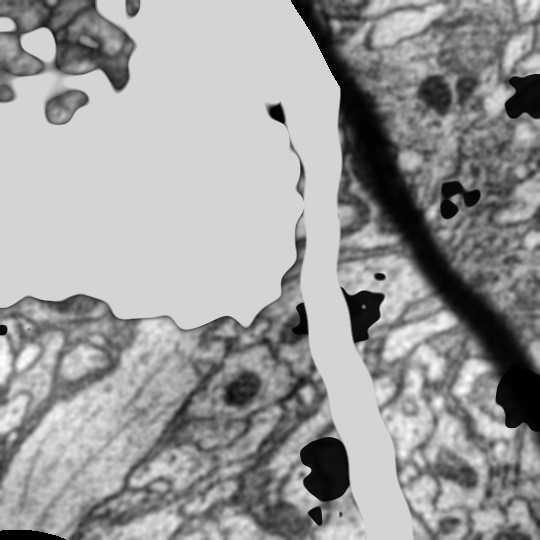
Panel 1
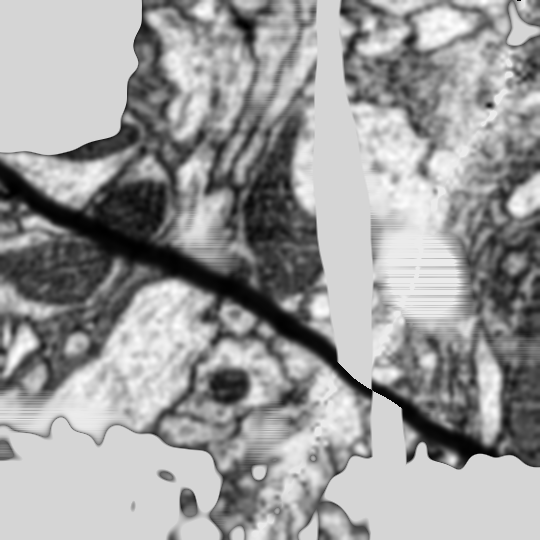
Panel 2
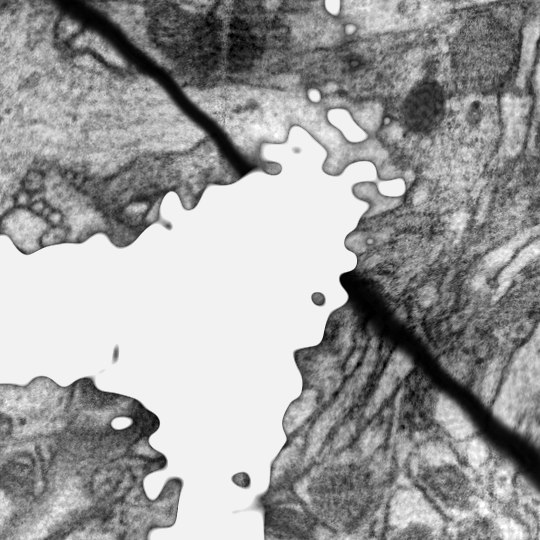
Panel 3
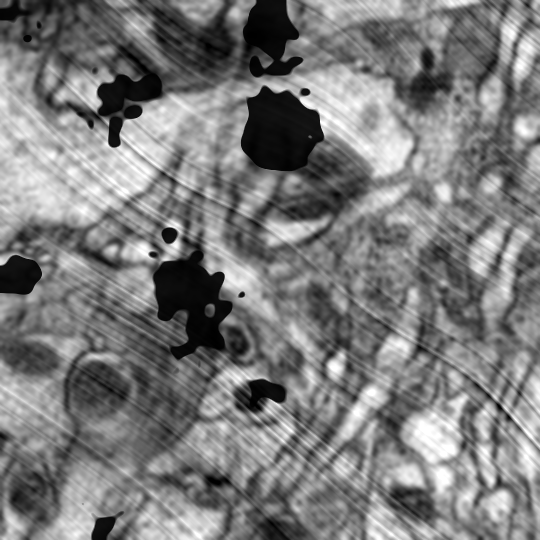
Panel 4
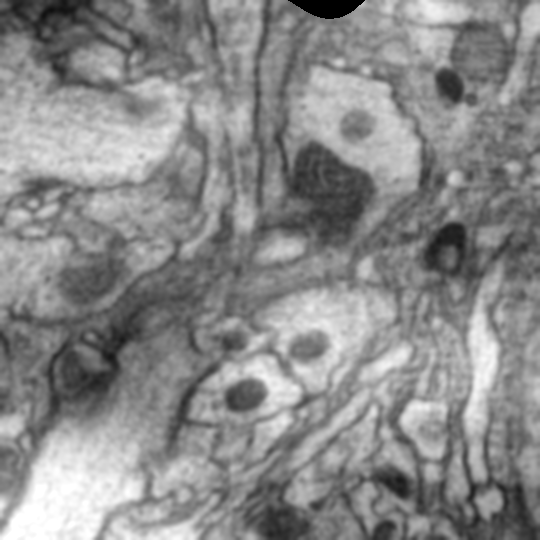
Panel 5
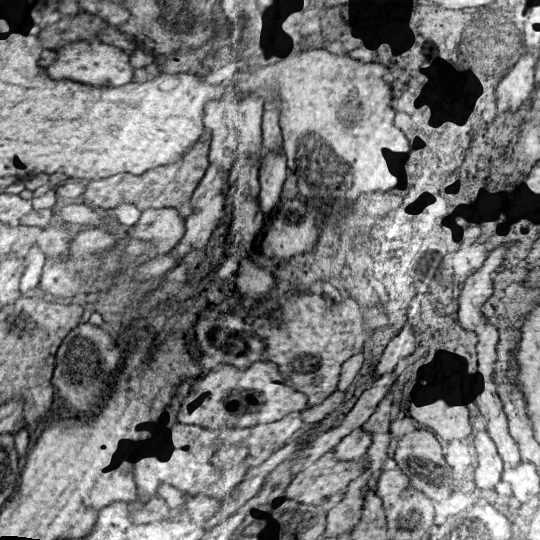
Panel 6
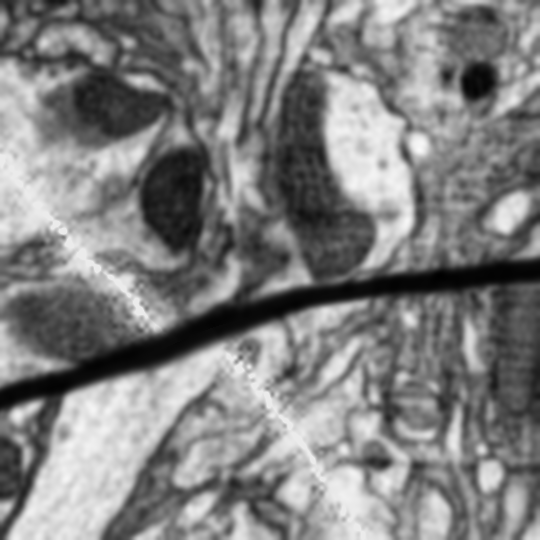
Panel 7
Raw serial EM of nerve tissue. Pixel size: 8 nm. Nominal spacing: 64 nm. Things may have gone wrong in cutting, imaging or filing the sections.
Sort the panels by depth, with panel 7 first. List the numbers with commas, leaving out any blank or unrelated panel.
7, 2, 1, 5, 6, 4, 3

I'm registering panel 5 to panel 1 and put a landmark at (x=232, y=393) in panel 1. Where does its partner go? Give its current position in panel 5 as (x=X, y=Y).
(x=233, y=399)

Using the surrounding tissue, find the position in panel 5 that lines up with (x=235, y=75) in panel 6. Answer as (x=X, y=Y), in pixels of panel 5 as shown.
(x=221, y=76)

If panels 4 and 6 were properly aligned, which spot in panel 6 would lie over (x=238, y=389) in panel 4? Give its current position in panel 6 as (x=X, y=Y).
(x=229, y=394)

